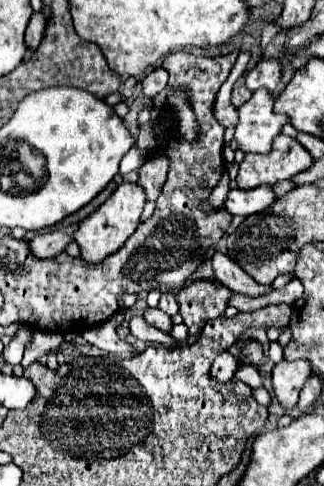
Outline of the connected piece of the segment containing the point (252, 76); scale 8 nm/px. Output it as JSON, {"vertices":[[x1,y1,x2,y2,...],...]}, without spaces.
{"vertices":[[277,57,261,59,251,71,247,71,245,87,251,91,265,87,269,93,273,93,277,89,277,85,281,83,281,71,283,71,283,67]]}

